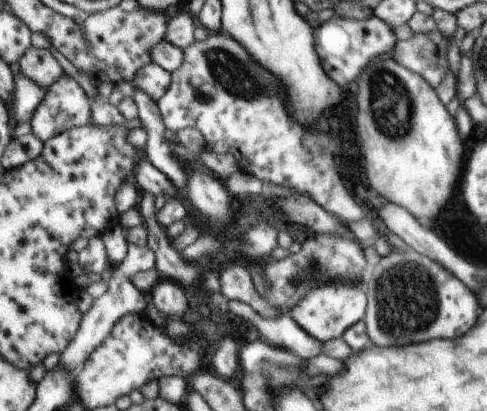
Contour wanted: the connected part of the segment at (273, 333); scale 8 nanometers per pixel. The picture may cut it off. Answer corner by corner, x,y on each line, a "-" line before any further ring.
228,300
227,306
229,312
240,316
243,322
256,328
260,336
267,339
271,345
287,349
289,353
307,361
322,354
325,343
302,329
290,314
263,319
259,313
256,313
251,306
244,302

